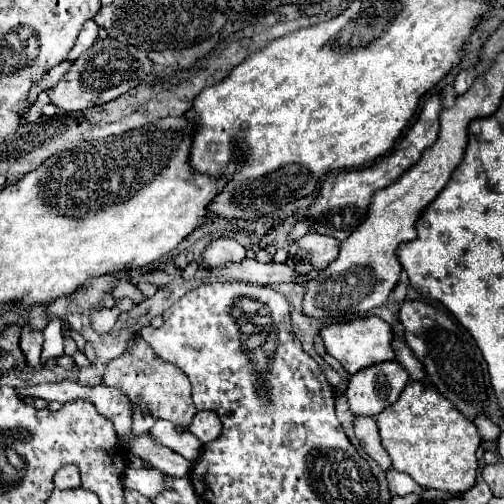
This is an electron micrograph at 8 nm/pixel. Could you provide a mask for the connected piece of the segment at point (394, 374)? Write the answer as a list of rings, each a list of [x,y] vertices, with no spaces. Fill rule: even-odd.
[[[398,361],[366,367],[364,371],[352,375],[348,381],[346,399],[350,411],[354,415],[374,417],[386,407],[394,405],[406,383],[408,373]]]

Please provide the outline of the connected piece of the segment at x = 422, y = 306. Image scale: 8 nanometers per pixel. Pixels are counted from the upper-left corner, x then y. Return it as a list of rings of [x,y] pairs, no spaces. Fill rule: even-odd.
[[[404,301],[400,307],[400,321],[404,325],[404,341],[424,365],[432,385],[450,399],[466,419],[472,421],[478,415],[486,415],[492,385],[486,361],[470,333],[462,325],[456,325],[446,313],[420,301]]]

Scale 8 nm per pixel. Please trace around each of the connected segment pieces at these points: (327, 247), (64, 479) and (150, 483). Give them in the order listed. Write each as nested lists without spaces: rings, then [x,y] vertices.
[[[308,233],[288,247],[288,265],[298,273],[310,273],[312,269],[324,269],[338,257],[338,241],[326,235]]]
[[[64,465],[60,471],[56,471],[54,485],[60,489],[76,489],[80,487],[80,471],[76,465]]]
[[[124,469],[124,489],[134,489],[142,495],[158,495],[164,485],[162,471],[156,469]]]

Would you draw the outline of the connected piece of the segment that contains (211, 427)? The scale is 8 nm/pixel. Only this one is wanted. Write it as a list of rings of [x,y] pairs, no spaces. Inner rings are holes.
[[[198,411],[196,417],[192,419],[192,425],[190,425],[190,431],[204,443],[212,443],[218,435],[220,435],[220,419],[214,411]]]

